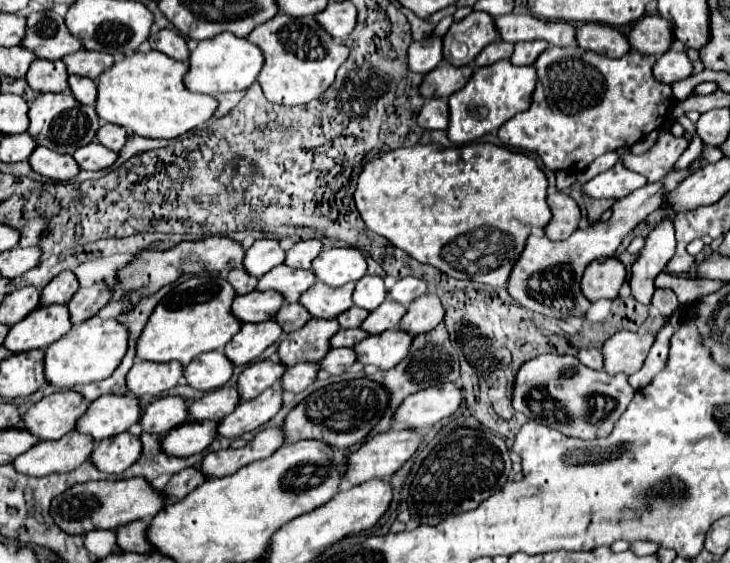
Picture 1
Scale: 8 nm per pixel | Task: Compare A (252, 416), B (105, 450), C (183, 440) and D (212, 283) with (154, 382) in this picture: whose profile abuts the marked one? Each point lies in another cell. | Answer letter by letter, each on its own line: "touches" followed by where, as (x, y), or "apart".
A: apart
B: apart
C: apart
D: touches (161, 362)

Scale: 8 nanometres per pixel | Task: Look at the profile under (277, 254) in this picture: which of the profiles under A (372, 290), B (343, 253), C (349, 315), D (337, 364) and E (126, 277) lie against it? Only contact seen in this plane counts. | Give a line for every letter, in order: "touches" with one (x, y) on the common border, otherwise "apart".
A: apart
B: apart
C: apart
D: apart
E: touches (243, 257)

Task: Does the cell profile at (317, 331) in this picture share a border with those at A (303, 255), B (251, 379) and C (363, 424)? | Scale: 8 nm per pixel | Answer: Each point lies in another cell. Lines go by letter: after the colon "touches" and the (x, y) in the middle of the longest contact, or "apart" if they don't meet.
A: apart
B: touches (280, 362)
C: apart

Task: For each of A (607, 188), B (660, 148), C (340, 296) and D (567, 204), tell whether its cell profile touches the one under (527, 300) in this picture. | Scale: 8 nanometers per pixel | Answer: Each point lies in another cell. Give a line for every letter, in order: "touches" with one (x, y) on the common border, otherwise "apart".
A: touches (632, 191)
B: touches (661, 177)
C: apart
D: touches (561, 239)

